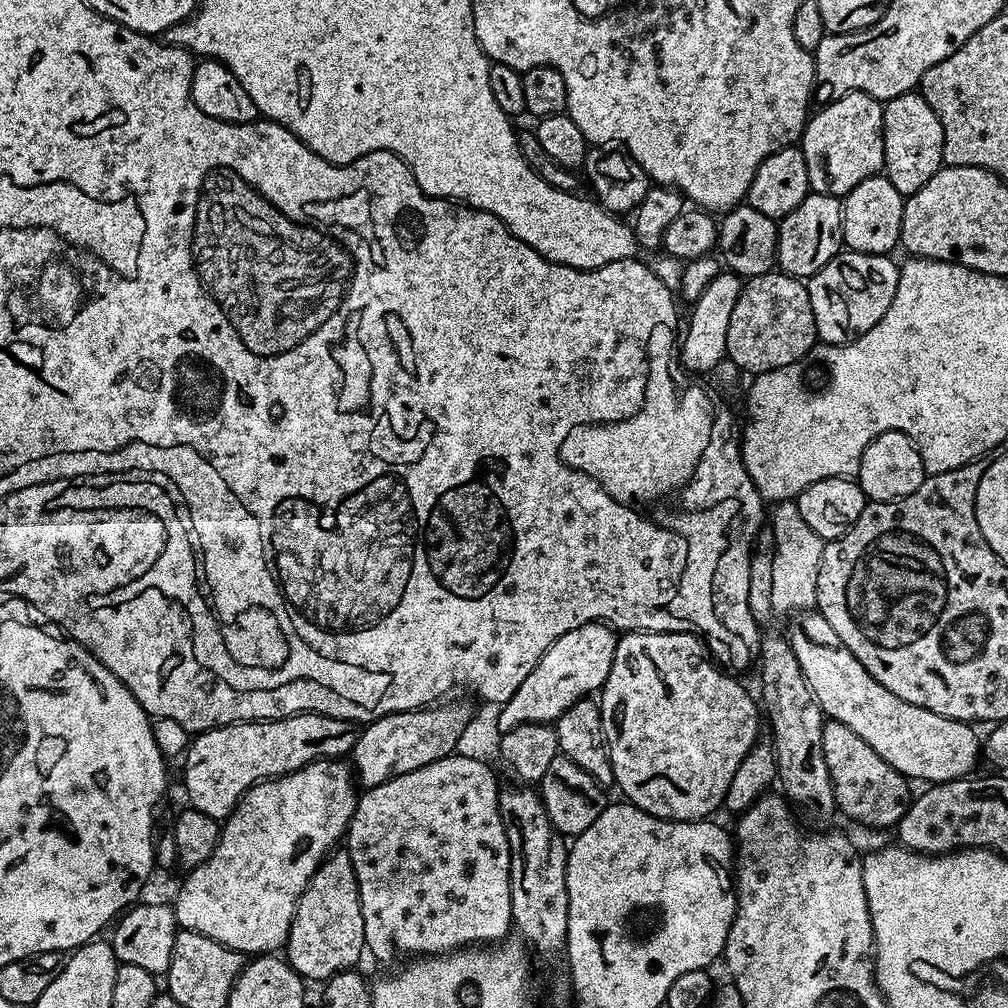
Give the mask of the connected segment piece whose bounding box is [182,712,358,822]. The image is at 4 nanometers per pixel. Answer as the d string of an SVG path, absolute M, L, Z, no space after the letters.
M302 712L280 720L224 724L199 733L189 743L184 762L184 788L193 809L223 822L249 788L261 780L285 776L321 758L344 758L356 744L358 728L351 720Z

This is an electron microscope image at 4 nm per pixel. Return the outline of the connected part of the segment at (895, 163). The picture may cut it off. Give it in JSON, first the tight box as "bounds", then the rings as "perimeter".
{"bounds":[882,90,943,198],"perimeter":[[[913,90],[887,101],[884,104],[884,166],[882,172],[890,182],[894,182],[894,190],[898,190],[905,198],[912,196],[918,190],[922,190],[922,186],[926,186],[926,182],[930,182],[930,178],[943,164],[942,122],[938,122],[938,114],[934,114],[934,110],[930,110],[930,106],[919,91]]]}

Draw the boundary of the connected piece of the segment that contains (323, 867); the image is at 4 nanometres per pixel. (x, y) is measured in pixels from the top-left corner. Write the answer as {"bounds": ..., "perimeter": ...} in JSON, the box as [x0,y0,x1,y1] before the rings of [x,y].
{"bounds":[286,850,365,982],"perimeter":[[[336,850],[320,861],[320,869],[312,875],[306,890],[300,896],[290,926],[286,959],[305,981],[327,982],[334,974],[355,969],[360,955],[365,955],[365,952],[358,878],[347,851]]]}

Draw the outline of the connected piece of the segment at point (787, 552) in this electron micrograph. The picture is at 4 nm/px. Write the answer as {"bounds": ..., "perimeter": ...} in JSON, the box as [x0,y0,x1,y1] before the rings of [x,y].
{"bounds":[771,499,825,614],"perimeter":[[[795,499],[782,500],[771,509],[772,544],[776,549],[771,553],[774,558],[774,587],[772,591],[773,613],[792,612],[799,614],[816,608],[818,594],[818,570],[822,562],[825,541],[806,526],[802,514],[798,514]]]}

